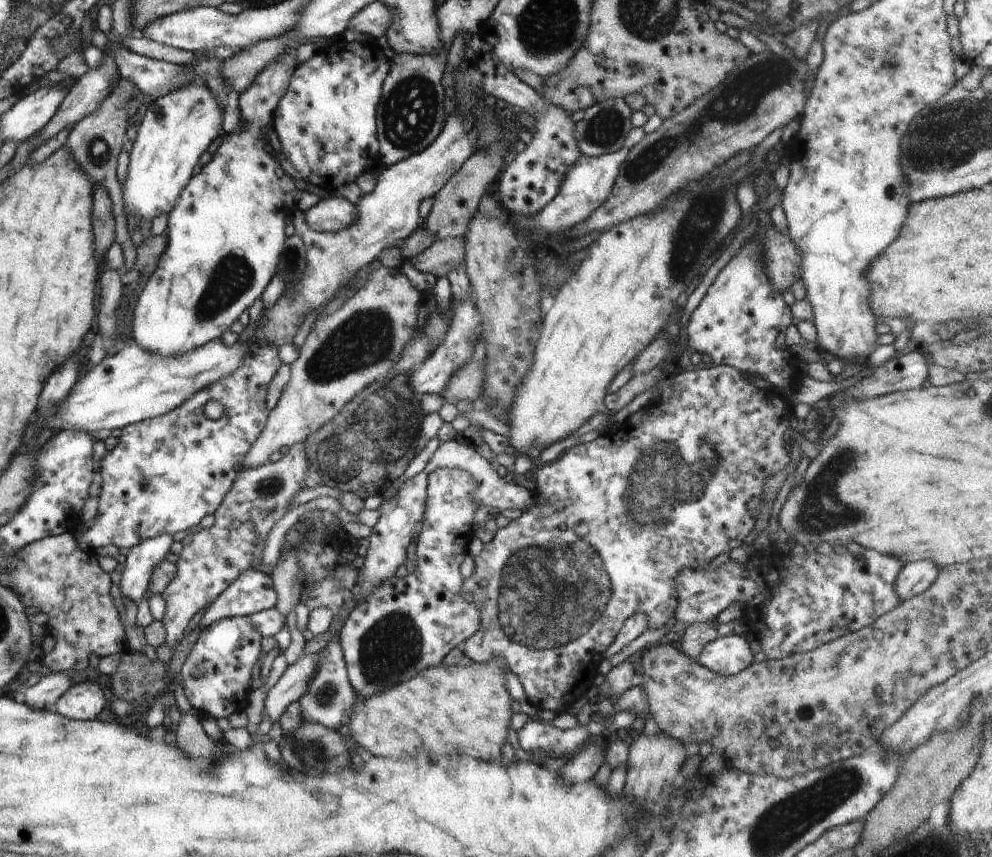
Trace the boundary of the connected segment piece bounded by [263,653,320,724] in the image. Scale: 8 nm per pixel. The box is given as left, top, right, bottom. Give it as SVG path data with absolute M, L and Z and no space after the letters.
M320 653L306 654L302 660L288 665L276 684L263 694L263 715L268 717L272 724L280 722L284 710L306 692L310 680L314 678L318 660Z

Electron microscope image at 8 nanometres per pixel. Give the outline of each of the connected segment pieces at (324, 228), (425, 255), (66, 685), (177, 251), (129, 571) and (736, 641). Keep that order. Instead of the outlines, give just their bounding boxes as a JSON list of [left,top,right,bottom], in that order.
[[303,196,358,232],[409,238,464,278],[24,671,73,713],[131,47,300,356],[119,534,172,603],[697,635,754,676]]

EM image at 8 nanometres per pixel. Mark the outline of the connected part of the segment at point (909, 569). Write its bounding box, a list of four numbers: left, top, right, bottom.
[894,560,938,602]

